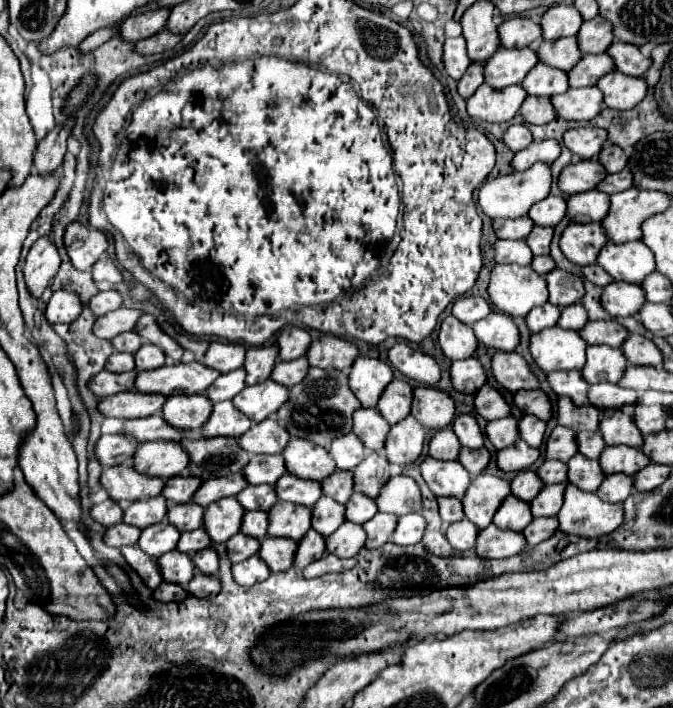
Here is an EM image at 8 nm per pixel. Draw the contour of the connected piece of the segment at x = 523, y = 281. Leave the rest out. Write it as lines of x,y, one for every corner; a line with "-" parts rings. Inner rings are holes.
497,264
491,272
489,282
489,300
493,306
497,306
501,312
509,316
527,316
533,308
543,306
547,302
547,282
543,282
545,276
537,274
531,268
515,266
515,264

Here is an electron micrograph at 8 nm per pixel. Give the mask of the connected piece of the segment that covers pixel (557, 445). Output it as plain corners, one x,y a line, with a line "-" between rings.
557,426
551,432
549,440
547,440
545,456
547,458
557,458
561,462
567,462
575,454
577,454
577,450
575,450
575,432
567,430
565,426

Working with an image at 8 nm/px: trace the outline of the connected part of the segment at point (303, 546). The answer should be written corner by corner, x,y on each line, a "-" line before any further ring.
309,530
303,536
303,540
299,542
299,550
295,554
295,568
303,568
303,566
319,560
327,550
327,546
323,546
323,542
325,542
325,536
315,534
315,530

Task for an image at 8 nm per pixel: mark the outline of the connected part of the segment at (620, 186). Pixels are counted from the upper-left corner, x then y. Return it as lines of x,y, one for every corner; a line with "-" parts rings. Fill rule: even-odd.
621,170
617,174
609,174
603,182
599,182
599,190
601,192
607,192
607,194
617,194
617,192
623,192
623,190
629,190
633,186
631,182
631,170

